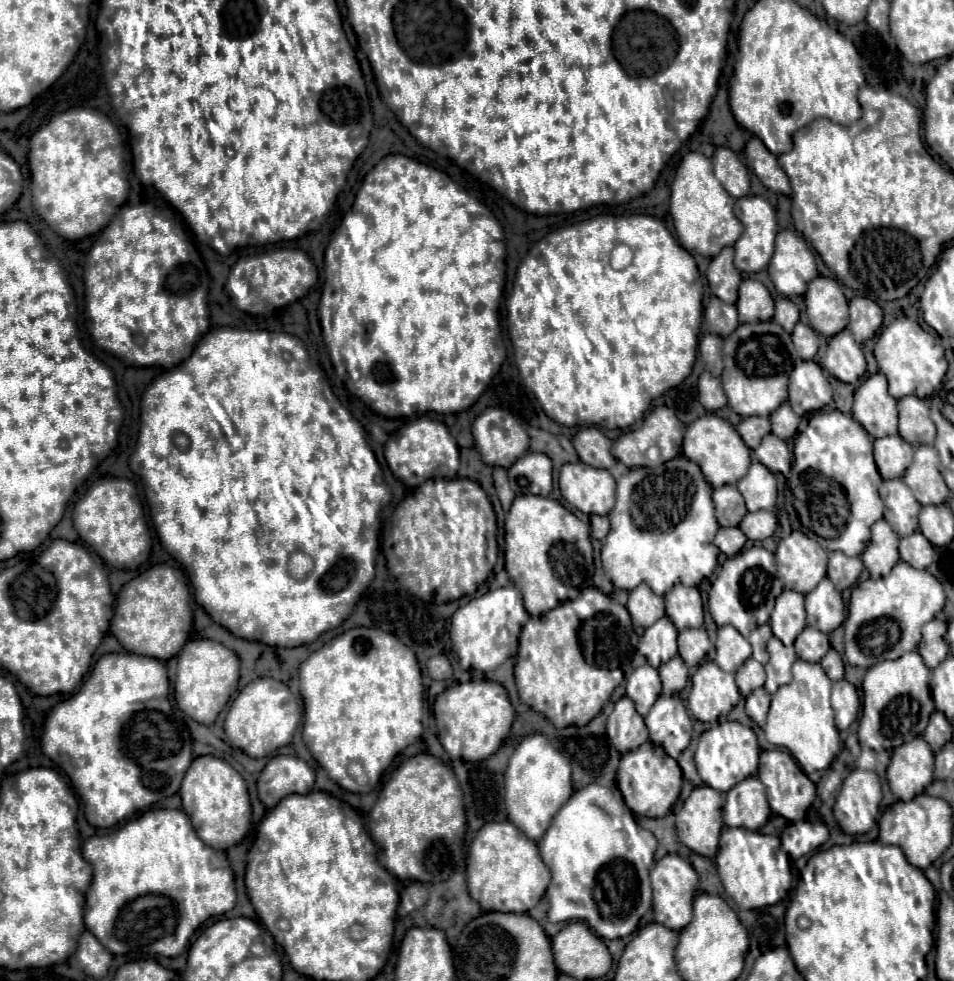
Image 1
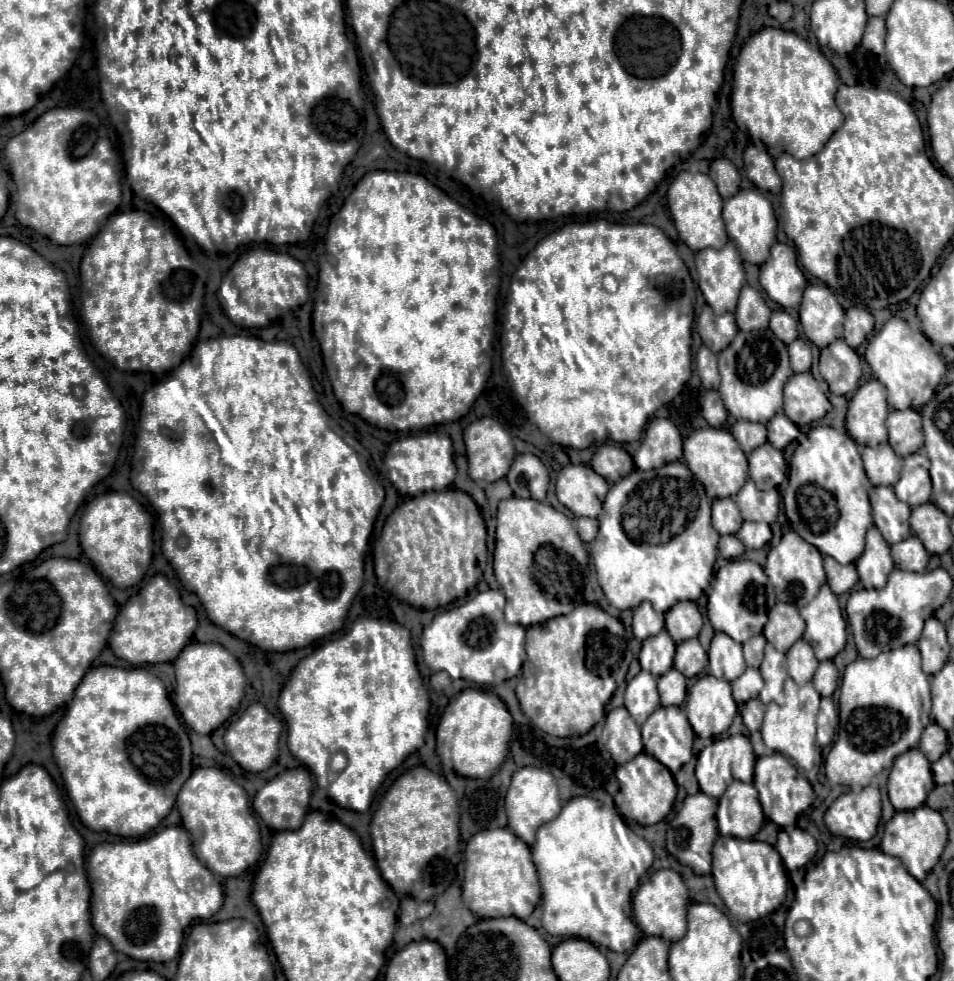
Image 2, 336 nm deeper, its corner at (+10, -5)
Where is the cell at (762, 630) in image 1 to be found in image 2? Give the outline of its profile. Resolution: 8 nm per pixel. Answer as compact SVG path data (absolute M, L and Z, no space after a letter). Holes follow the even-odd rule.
M756 634L756 636L752 636L748 642L744 642L742 646L744 646L744 658L746 658L746 664L752 666L752 668L758 668L760 662L762 662L762 656L764 656L766 638L764 638L762 634Z

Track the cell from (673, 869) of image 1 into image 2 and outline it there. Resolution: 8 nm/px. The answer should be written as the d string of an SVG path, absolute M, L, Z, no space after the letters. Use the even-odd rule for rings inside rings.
M658 870L650 874L634 894L634 918L646 936L658 936L668 942L676 942L686 934L686 908L688 908L688 888L682 876L674 870Z

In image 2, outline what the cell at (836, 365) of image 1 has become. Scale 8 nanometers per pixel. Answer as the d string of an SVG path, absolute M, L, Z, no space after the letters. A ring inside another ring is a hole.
M836 340L820 352L820 374L832 394L848 394L858 388L862 376L860 358L844 340Z

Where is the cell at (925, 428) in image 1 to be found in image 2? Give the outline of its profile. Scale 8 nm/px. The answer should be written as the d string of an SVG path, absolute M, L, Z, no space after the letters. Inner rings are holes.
M892 410L886 426L890 434L890 446L902 458L918 452L924 446L922 416L916 410Z

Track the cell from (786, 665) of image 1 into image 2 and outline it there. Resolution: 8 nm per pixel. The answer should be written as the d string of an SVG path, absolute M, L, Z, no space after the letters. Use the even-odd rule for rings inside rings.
M766 644L764 660L760 666L764 688L760 692L760 700L764 704L768 702L782 702L784 700L784 680L786 680L786 656L780 654L772 644Z

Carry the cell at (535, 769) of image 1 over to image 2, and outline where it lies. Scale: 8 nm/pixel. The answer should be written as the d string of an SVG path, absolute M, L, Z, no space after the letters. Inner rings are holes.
M524 766L512 774L512 782L506 792L508 828L518 838L522 838L528 846L534 844L538 826L554 820L558 816L560 808L562 808L562 804L560 804L560 796L558 796L558 784L556 784L556 778L548 770L536 768L536 766Z

